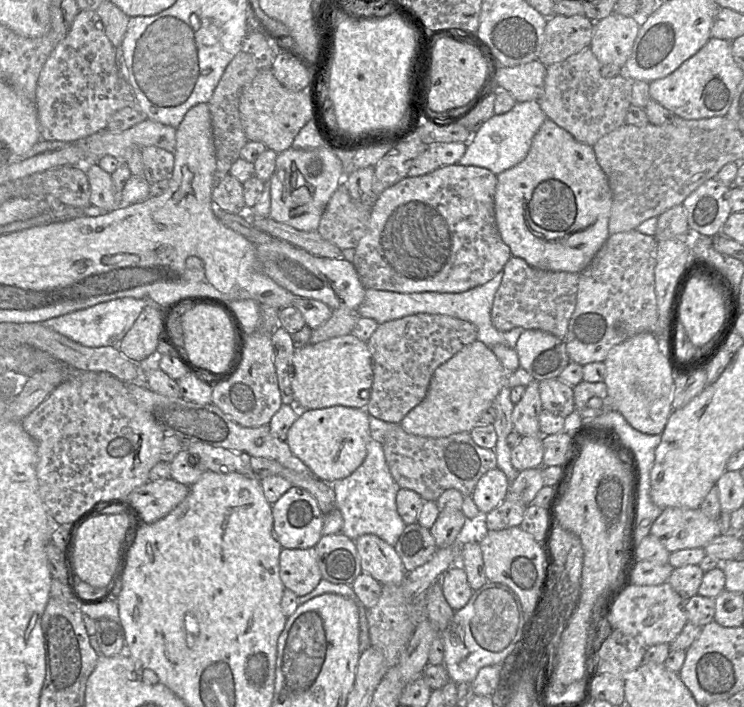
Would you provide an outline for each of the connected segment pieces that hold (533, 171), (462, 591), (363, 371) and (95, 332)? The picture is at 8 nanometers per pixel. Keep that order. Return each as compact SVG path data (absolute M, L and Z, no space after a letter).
M546 119L532 139L532 143L526 158L516 166L507 169L497 175L495 190L495 219L499 234L511 254L524 259L531 267L548 271L564 271L581 273L592 261L609 234L609 218L612 207L612 190L608 178L597 162L596 154L592 146L577 141L568 131L558 126L554 121Z
M453 565L441 578L443 595L450 607L457 611L469 601L473 590L461 565Z
M353 334L330 338L295 349L292 358L292 390L301 410L335 405L366 409L373 383L372 356L367 342Z
M133 297L117 298L102 302L84 309L76 310L53 317L42 322L46 327L67 336L69 339L87 347L118 347L126 333L146 306L159 307L149 298L137 299Z

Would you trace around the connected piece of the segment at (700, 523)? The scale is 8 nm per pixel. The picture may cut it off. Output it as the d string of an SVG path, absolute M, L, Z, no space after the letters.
M667 507L654 521L650 534L657 537L664 547L672 553L687 548L704 548L711 540L722 533L719 521L707 517L700 508Z

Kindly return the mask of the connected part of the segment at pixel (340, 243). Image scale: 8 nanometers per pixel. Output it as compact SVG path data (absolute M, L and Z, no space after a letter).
M342 181L330 197L317 231L341 250L355 249L368 230L372 207L355 202Z

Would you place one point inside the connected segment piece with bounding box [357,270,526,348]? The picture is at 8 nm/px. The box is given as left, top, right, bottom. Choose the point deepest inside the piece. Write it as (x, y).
(474, 305)

